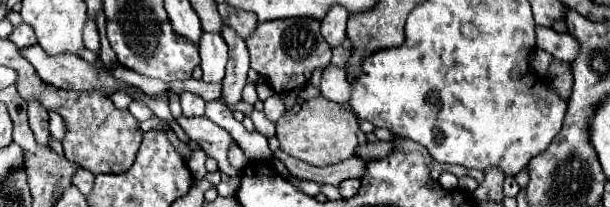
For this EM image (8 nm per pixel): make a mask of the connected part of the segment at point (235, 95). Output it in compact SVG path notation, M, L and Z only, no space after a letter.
M223 24L221 28L221 36L229 46L229 62L223 78L223 100L227 102L227 106L235 106L241 100L241 92L247 82L249 52L247 52L245 40L233 34L233 30L227 24Z

